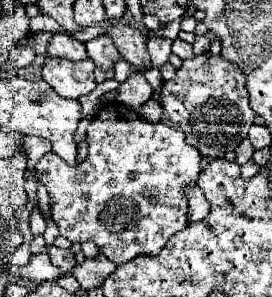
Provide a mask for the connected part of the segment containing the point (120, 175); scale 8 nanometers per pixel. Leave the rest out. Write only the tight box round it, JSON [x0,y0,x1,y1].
[36,103,202,265]

